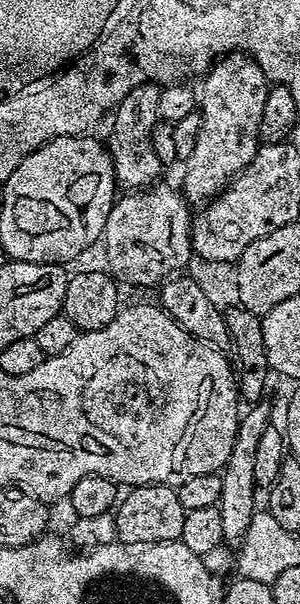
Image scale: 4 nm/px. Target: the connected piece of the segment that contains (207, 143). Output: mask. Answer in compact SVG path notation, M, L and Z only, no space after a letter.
M232 51L220 57L210 69L207 70L203 81L203 93L198 94L197 109L201 115L201 132L197 135L197 144L193 151L185 158L187 165L183 169L183 185L181 192L188 202L206 203L212 197L218 197L240 173L246 169L247 164L255 158L261 144L259 128L261 115L265 112L265 95L269 88L267 76L252 57L245 53Z

